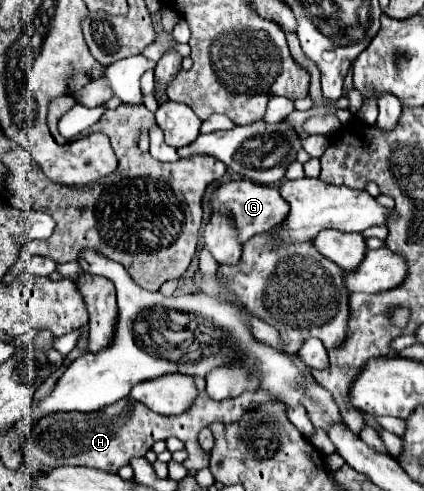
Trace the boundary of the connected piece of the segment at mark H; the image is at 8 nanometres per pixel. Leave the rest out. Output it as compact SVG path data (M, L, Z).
M205 391L199 393L197 403L187 413L181 415L157 415L155 411L147 409L143 403L135 401L133 397L119 399L113 405L103 407L103 411L97 413L79 413L79 411L67 411L67 413L51 413L37 423L31 425L29 435L23 443L23 461L25 465L37 473L45 475L55 467L61 465L83 465L83 467L95 467L109 473L117 473L119 467L129 465L133 457L143 457L155 441L177 437L185 443L185 449L189 453L185 467L199 471L203 467L209 467L209 455L199 447L197 435L203 427L207 427L213 421L237 421L245 411L255 407L257 403L269 403L273 401L267 393L255 391L255 393L241 393L239 397L223 399L223 401L211 401Z

